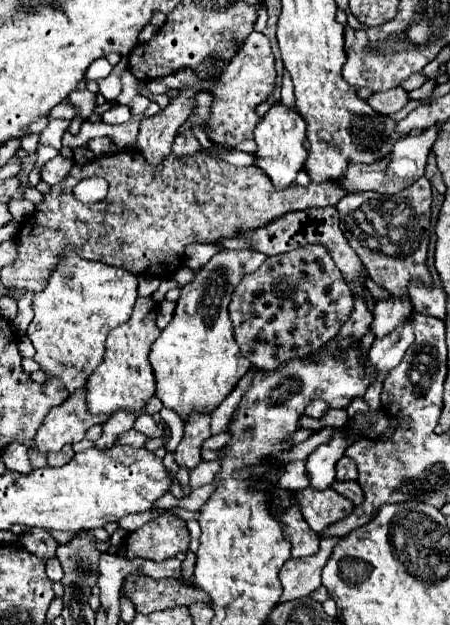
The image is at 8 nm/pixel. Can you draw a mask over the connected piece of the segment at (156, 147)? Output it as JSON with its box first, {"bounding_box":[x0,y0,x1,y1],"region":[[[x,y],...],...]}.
{"bounding_box":[137,88,197,166],"region":[[[181,88],[179,98],[171,98],[167,108],[159,110],[155,116],[147,116],[141,120],[137,150],[143,154],[147,164],[161,166],[163,158],[171,154],[177,130],[191,116],[191,110],[195,108],[193,102],[195,94],[197,90]]]}

